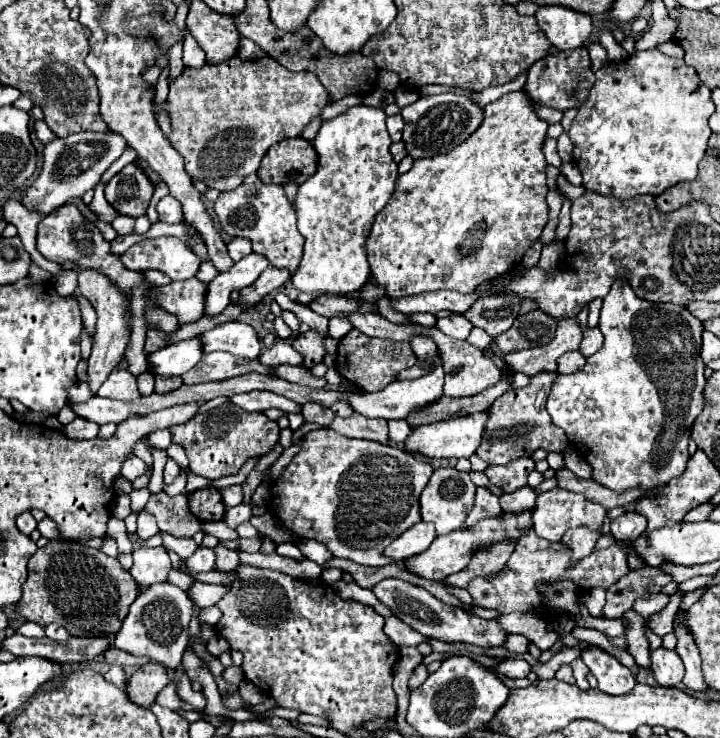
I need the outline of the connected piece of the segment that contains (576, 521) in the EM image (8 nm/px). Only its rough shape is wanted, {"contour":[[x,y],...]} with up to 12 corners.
{"contour":[[562,488],[536,498],[534,532],[558,542],[568,528],[602,528],[606,510]]}

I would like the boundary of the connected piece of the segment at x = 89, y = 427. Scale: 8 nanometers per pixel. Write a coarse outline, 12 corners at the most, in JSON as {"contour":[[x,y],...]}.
{"contour":[[76,418],[63,426],[69,438],[94,438],[98,424],[86,418]]}

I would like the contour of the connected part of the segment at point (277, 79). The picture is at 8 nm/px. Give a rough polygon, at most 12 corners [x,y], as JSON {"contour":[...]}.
{"contour":[[266,56],[170,82],[170,144],[228,192],[330,104]]}

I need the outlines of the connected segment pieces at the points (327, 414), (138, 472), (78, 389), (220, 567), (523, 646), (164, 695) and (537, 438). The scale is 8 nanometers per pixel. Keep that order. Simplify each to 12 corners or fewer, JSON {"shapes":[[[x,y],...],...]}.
{"shapes":[[[316,402],[302,406],[306,422],[330,426],[334,412]],[[128,456],[122,464],[126,480],[134,482],[144,476],[150,466],[136,456]],[[76,382],[68,392],[70,402],[92,398],[86,382]],[[218,544],[216,570],[232,572],[240,564],[236,550]],[[508,634],[504,646],[508,652],[526,654],[530,642],[524,636]],[[170,684],[156,696],[160,706],[182,710],[184,700],[178,696],[178,684]],[[556,372],[496,398],[476,454],[488,464],[564,452],[544,408]]]}

